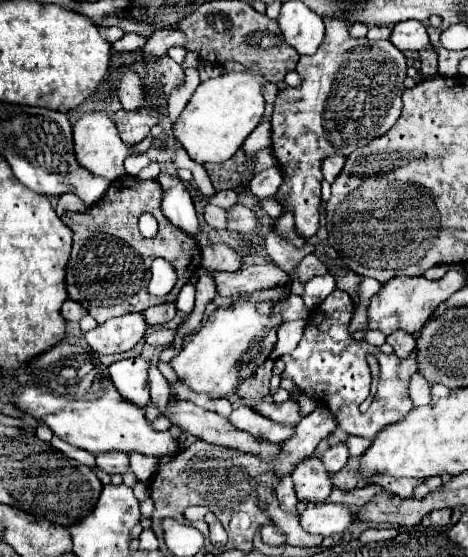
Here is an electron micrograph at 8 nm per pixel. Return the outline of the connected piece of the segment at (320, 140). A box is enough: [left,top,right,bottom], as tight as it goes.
[271,16,407,238]

